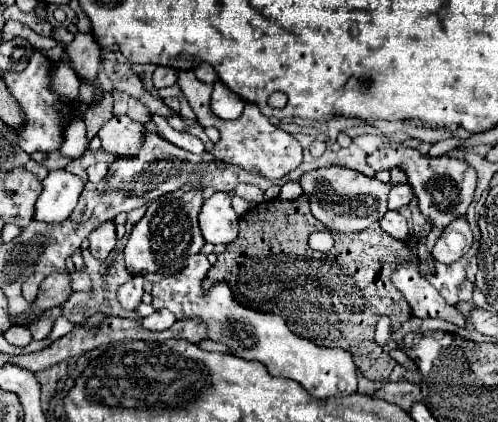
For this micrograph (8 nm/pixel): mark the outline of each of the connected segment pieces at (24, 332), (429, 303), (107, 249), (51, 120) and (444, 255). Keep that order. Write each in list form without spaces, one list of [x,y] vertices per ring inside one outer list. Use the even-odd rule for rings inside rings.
[[[12,326],[3,336],[11,346],[27,346],[32,340],[32,335],[27,326]]]
[[[411,256],[411,260],[405,266],[399,266],[399,270],[395,270],[393,284],[407,298],[413,316],[417,316],[421,320],[423,318],[441,318],[459,328],[465,328],[467,318],[455,306],[447,304],[443,300],[443,296],[419,274],[417,256]]]
[[[105,222],[101,228],[93,230],[93,234],[89,236],[89,252],[97,258],[97,260],[107,260],[109,254],[115,248],[117,236],[115,236],[115,224],[113,222]]]
[[[35,52],[31,56],[31,62],[27,66],[27,70],[23,72],[9,72],[3,74],[7,88],[11,90],[11,94],[15,96],[15,100],[21,104],[21,108],[25,110],[25,116],[29,118],[29,126],[25,126],[25,130],[19,130],[17,136],[21,140],[21,148],[27,154],[33,152],[51,152],[57,150],[61,146],[61,124],[69,122],[73,118],[73,108],[65,102],[61,102],[47,86],[49,86],[49,74],[53,64],[39,52]]]
[[[465,216],[455,218],[437,240],[431,254],[437,262],[457,262],[467,254],[473,244],[473,232]]]

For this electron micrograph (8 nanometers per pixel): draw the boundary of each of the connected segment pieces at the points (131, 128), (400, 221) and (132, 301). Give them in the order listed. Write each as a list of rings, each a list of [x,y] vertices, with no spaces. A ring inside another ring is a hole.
[[[113,116],[97,134],[103,142],[103,150],[107,154],[113,154],[117,158],[135,158],[143,146],[145,128],[143,124],[123,116],[119,122],[119,116]]]
[[[387,212],[383,218],[381,218],[381,228],[389,234],[389,236],[393,236],[393,238],[397,238],[397,240],[405,240],[407,236],[409,236],[409,228],[407,228],[407,222],[405,222],[405,218],[399,214],[399,212]]]
[[[133,276],[131,280],[127,280],[119,290],[117,290],[117,300],[125,310],[137,310],[137,306],[141,304],[141,296],[143,296],[143,278],[141,276]]]

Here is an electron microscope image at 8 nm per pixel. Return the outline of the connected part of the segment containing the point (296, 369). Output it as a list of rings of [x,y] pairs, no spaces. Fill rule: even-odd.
[[[195,254],[189,256],[187,266],[181,274],[163,278],[153,286],[153,308],[167,308],[175,318],[197,316],[207,322],[209,338],[223,342],[231,348],[231,354],[241,356],[243,360],[261,362],[271,376],[297,380],[313,398],[341,398],[357,392],[357,368],[353,366],[351,354],[341,348],[321,348],[309,340],[295,336],[285,320],[277,314],[265,314],[241,306],[231,298],[231,288],[225,282],[215,284],[209,292],[203,292],[203,278],[209,272],[211,264],[207,256]]]

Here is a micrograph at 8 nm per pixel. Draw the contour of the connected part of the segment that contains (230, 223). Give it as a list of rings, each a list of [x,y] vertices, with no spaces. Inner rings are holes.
[[[215,192],[207,198],[199,212],[199,224],[205,242],[229,244],[237,238],[239,216],[231,208],[231,196],[225,192]]]

